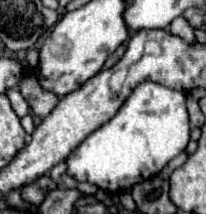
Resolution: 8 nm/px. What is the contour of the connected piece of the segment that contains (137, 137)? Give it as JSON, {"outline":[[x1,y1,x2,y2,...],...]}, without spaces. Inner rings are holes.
{"outline":[[143,82,139,84,133,94,125,100,121,110,101,128,97,128,93,134,89,134,67,158,67,172,75,180,85,180,91,184,97,184,105,192,123,192,131,188,137,182,147,180,149,176,157,174,167,162,171,162,175,156,179,156,187,142,189,142,189,114,185,106,185,94,171,90,167,86,155,84,155,82]]}

